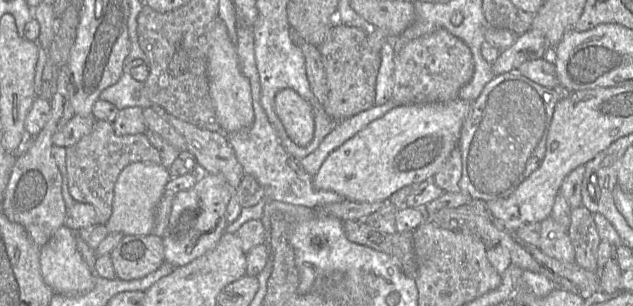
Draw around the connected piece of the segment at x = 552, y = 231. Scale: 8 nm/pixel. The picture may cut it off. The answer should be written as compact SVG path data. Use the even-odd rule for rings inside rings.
M551 216L540 222L540 241L538 249L545 255L565 263L575 263L575 253L568 230L558 224Z

